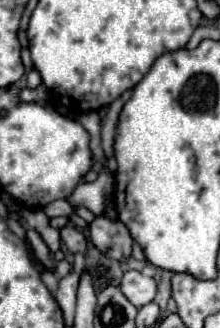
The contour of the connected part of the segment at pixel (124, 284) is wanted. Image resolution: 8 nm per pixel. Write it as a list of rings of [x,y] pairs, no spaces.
[[[131,270],[131,272],[123,274],[123,278],[119,282],[119,288],[133,306],[141,308],[141,306],[145,306],[145,304],[149,304],[153,300],[157,284],[155,284],[153,278],[147,278],[141,272]]]

